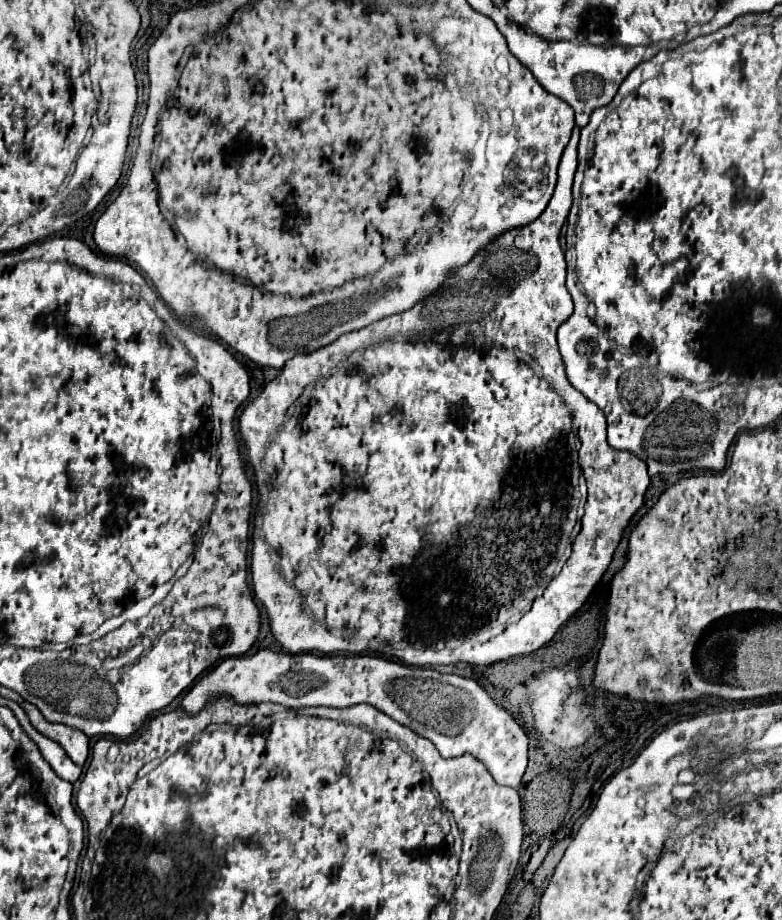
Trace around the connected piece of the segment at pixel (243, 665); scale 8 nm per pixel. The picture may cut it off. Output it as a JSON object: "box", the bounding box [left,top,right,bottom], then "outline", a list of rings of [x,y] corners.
{"box":[182,649,528,789],"outline":[[[260,649],[256,655],[242,655],[224,659],[214,671],[210,671],[202,681],[190,689],[190,693],[182,699],[182,705],[188,713],[198,713],[210,699],[216,695],[232,695],[238,703],[280,703],[288,709],[298,707],[352,707],[358,703],[368,703],[380,709],[382,713],[390,715],[404,727],[410,727],[418,735],[430,739],[442,757],[460,757],[464,753],[474,755],[480,759],[492,773],[498,785],[508,785],[518,789],[522,775],[526,771],[526,751],[528,751],[528,737],[524,729],[516,723],[516,719],[496,705],[490,695],[474,681],[458,675],[442,675],[434,669],[402,665],[396,661],[388,661],[376,655],[314,655],[314,653],[276,653],[270,649]]]}

